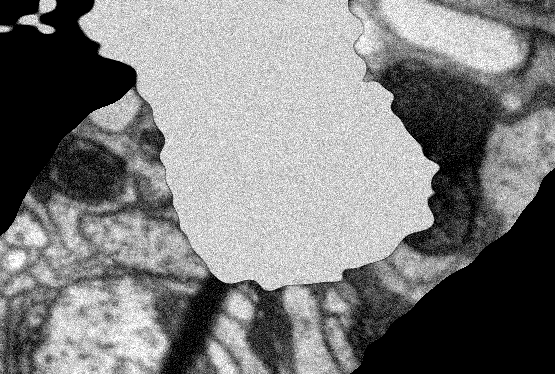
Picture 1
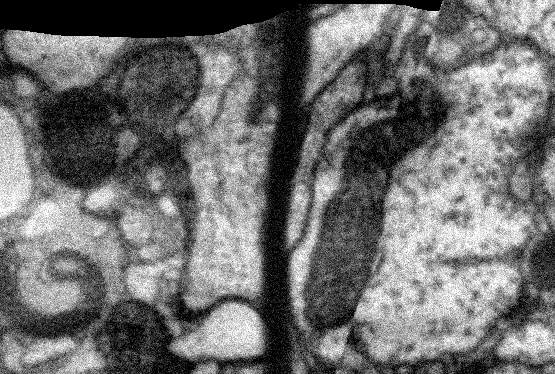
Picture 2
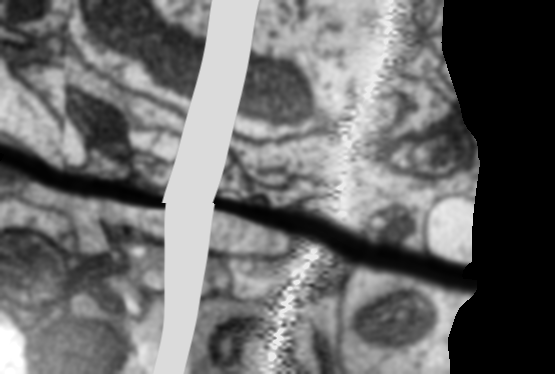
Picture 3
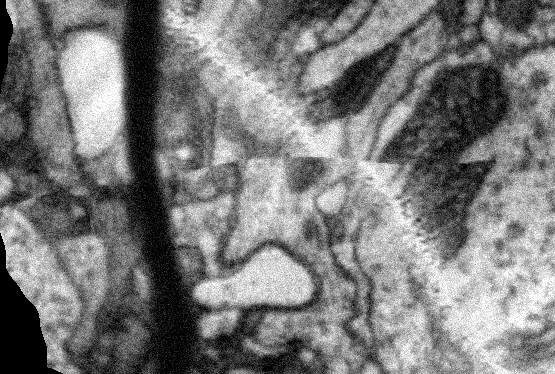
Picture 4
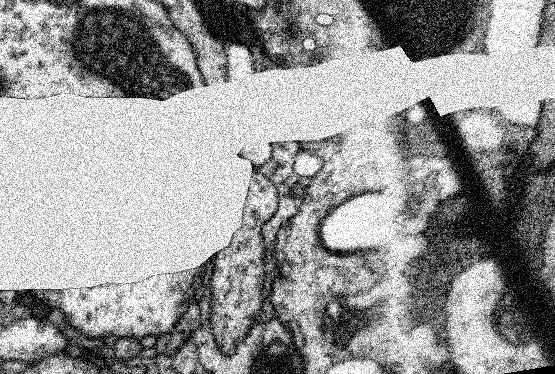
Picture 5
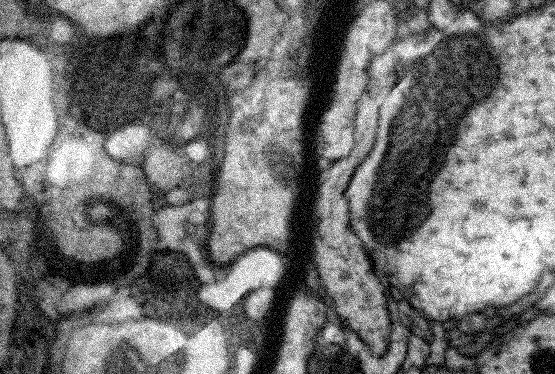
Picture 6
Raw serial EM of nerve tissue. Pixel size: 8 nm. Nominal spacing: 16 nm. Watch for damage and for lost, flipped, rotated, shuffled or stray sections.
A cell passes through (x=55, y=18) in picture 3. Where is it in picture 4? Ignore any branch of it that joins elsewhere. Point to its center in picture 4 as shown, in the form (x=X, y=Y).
(x=511, y=6)

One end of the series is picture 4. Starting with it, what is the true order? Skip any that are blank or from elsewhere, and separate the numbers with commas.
4, 1, 6, 5, 2, 3

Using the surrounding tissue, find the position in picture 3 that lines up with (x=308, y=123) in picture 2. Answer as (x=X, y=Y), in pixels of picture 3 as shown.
(x=74, y=86)

